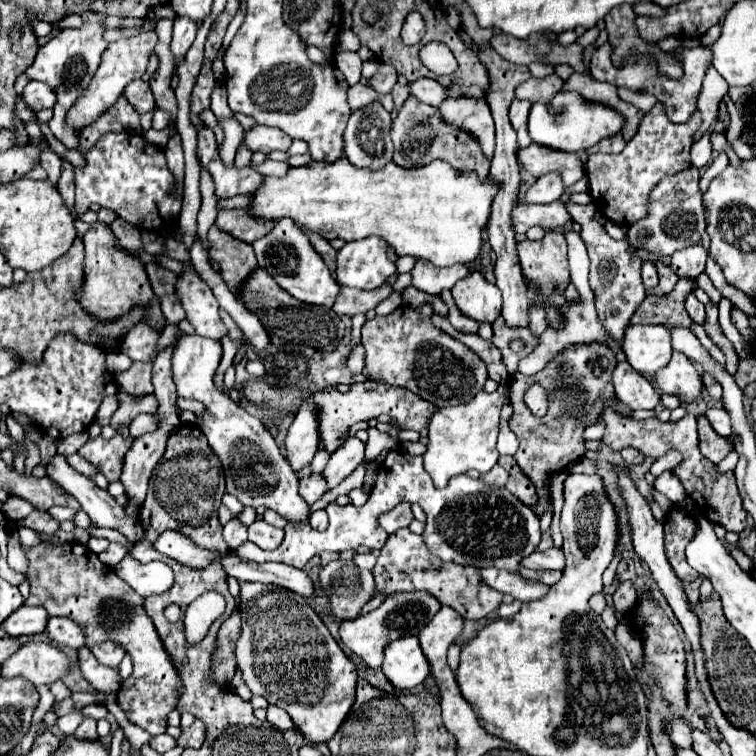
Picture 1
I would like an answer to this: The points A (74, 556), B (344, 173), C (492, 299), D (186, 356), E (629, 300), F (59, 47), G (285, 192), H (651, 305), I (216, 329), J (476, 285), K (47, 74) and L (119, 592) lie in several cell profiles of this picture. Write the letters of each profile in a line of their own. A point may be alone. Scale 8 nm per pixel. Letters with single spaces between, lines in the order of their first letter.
A L
B G
C J
D
E
F K
H
I

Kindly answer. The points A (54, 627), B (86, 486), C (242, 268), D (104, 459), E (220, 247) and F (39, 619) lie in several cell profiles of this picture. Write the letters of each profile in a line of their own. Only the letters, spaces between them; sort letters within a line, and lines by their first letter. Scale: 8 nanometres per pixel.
A
B
C E
D
F

